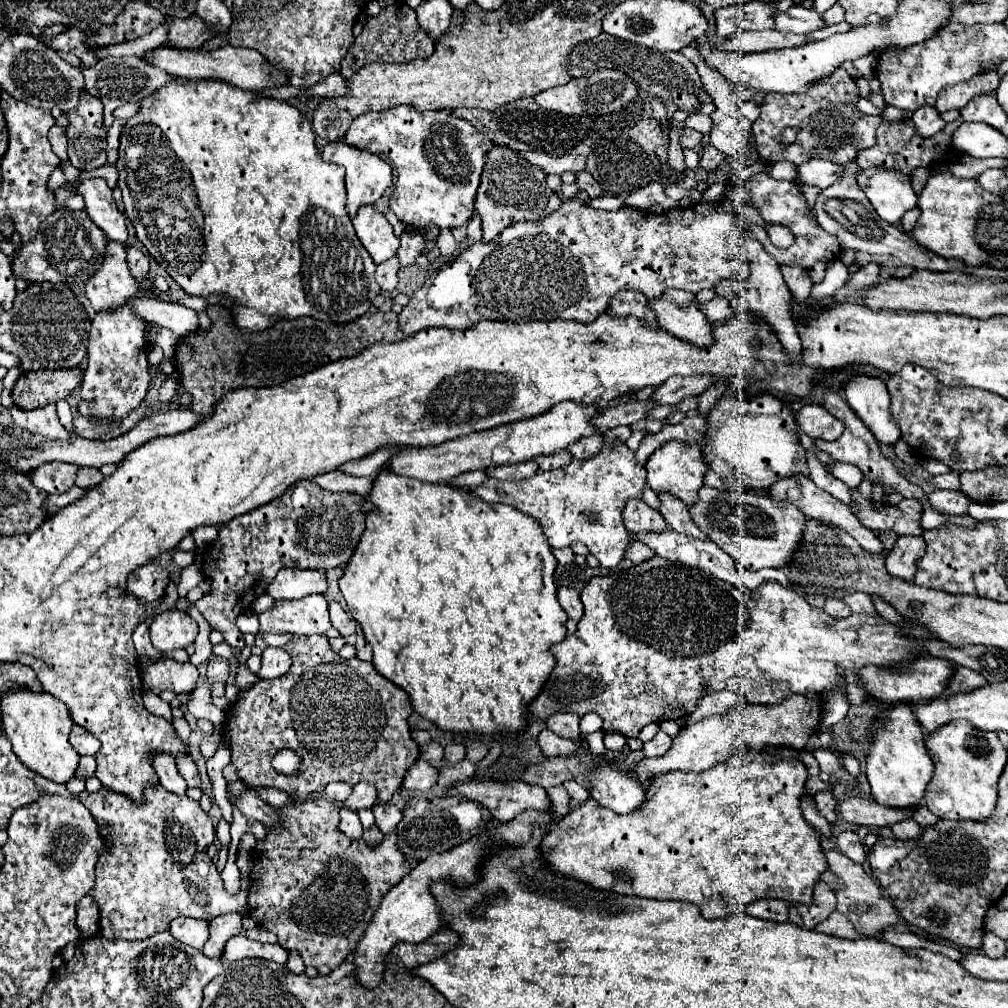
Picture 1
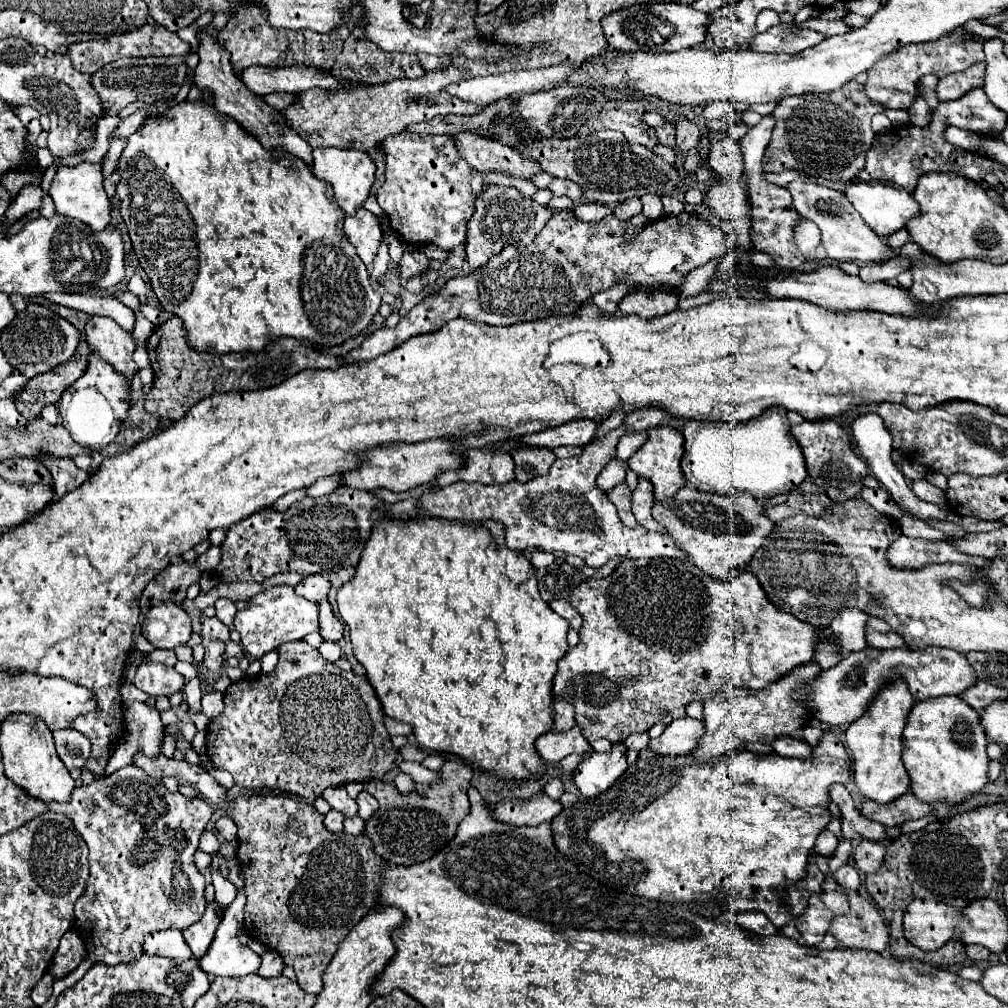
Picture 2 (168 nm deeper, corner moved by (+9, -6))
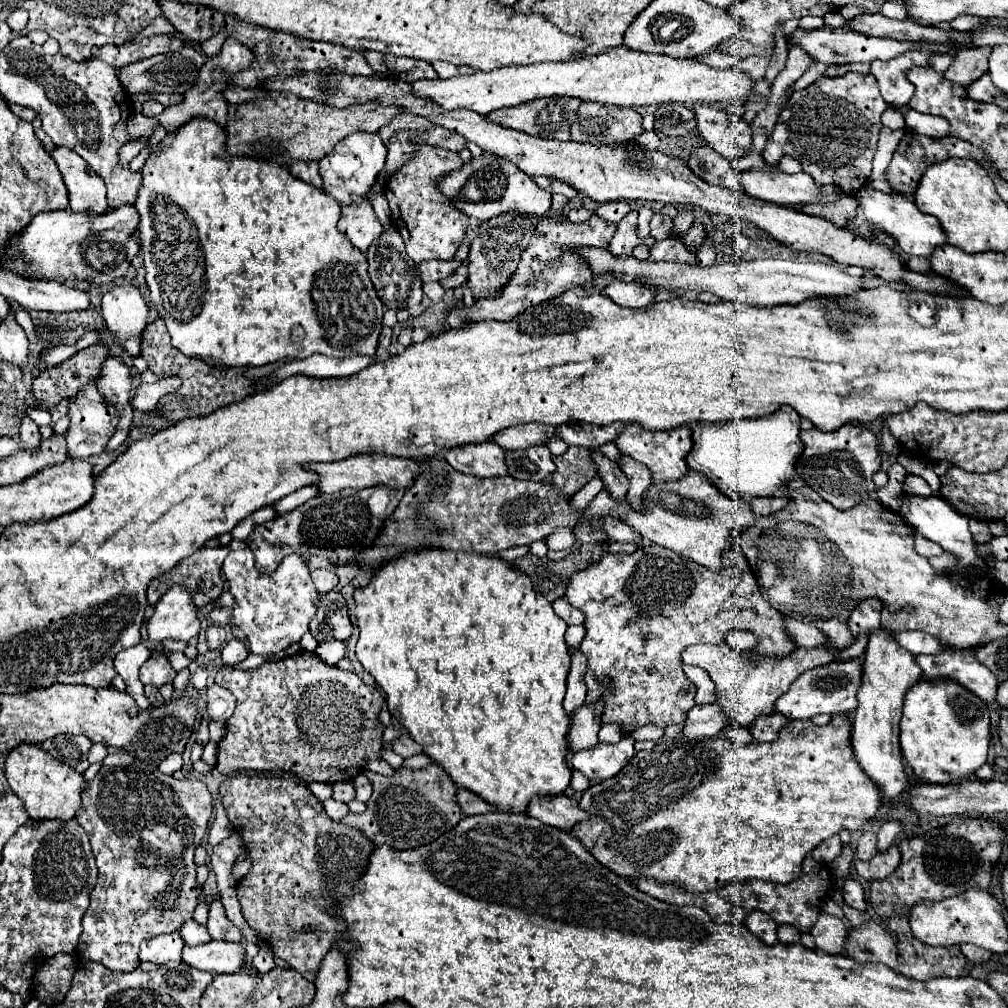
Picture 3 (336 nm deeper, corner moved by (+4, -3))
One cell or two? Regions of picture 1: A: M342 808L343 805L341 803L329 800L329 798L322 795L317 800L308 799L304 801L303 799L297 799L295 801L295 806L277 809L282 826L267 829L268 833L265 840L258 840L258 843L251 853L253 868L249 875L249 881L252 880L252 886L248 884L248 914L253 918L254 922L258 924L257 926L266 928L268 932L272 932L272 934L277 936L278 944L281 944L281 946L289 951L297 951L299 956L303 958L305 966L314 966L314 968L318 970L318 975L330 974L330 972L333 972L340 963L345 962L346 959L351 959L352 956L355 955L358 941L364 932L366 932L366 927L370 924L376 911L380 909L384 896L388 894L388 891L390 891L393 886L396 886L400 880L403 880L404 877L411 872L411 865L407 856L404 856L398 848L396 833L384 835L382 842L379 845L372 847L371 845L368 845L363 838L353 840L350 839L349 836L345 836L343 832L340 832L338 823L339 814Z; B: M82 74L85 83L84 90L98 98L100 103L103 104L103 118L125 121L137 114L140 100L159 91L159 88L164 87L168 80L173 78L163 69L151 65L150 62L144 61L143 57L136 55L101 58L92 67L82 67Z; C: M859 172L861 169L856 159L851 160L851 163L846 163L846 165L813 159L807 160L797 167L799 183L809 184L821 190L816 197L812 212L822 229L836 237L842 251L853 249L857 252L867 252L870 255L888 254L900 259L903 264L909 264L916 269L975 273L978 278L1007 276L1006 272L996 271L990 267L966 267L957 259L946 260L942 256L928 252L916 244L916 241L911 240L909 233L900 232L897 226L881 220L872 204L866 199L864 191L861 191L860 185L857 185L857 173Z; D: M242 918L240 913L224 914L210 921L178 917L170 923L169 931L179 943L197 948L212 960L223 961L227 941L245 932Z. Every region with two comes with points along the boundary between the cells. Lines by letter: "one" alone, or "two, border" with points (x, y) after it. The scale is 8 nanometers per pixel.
A: one
B: two, border (138, 103), (126, 102), (119, 105), (112, 113), (114, 117)
C: two, border (843, 165), (842, 173), (837, 179), (821, 191)
D: two, border (209, 921), (208, 936), (201, 947), (201, 951)

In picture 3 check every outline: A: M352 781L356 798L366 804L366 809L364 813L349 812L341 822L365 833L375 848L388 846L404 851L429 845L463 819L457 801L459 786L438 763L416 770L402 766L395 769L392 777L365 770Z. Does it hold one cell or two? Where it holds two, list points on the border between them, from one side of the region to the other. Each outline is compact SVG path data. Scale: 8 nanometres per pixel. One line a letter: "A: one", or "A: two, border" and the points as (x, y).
A: two, border (364, 772), (363, 774), (369, 780), (372, 787), (371, 795), (365, 803)

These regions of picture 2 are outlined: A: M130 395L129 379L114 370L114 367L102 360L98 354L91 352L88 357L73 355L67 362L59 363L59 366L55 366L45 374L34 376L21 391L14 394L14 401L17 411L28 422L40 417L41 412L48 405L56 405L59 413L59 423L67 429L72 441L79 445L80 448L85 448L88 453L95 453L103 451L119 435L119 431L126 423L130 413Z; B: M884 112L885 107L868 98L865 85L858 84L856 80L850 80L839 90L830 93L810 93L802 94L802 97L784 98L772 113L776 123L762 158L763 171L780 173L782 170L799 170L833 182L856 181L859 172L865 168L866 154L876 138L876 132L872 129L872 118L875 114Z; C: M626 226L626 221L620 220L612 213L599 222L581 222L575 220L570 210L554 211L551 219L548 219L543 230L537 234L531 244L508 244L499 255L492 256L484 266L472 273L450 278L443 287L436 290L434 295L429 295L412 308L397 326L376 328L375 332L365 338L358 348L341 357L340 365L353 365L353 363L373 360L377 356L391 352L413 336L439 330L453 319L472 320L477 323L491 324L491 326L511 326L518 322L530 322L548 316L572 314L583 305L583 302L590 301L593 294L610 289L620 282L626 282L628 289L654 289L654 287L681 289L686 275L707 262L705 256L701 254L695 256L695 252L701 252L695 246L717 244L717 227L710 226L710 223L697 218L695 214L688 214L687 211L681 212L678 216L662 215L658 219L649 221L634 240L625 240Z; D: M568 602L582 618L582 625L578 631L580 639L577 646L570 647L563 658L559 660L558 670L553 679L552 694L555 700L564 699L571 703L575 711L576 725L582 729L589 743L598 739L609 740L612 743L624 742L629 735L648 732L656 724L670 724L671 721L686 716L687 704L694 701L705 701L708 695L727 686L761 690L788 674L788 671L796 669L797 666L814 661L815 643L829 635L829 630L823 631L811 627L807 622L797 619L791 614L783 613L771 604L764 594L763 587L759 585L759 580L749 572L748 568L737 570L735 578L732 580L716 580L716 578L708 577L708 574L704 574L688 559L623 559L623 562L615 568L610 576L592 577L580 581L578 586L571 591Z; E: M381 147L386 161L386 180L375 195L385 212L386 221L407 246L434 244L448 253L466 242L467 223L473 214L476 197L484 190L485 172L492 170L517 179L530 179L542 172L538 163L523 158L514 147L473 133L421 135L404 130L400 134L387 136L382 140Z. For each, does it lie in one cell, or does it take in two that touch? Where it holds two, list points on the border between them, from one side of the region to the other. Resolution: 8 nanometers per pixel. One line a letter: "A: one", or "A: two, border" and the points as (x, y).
A: two, border (88, 357), (82, 374), (62, 392), (56, 404)
B: one
C: one
D: one
E: two, border (450, 135), (456, 150), (462, 158), (472, 168), (483, 173)

